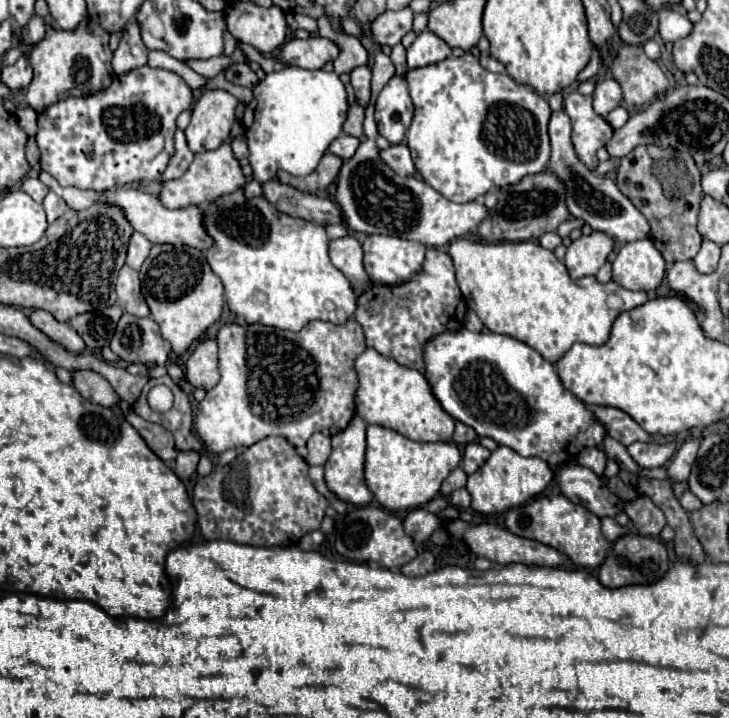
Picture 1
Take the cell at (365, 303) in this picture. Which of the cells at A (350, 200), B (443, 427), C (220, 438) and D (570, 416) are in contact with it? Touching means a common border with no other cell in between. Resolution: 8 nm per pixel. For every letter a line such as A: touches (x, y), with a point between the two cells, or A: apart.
A: touches (436, 246)
B: touches (395, 361)
C: touches (361, 329)
D: touches (432, 339)

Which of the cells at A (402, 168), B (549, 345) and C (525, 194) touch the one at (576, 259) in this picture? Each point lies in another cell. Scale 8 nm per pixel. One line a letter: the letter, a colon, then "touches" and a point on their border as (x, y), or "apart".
A: apart
B: touches (574, 277)
C: apart

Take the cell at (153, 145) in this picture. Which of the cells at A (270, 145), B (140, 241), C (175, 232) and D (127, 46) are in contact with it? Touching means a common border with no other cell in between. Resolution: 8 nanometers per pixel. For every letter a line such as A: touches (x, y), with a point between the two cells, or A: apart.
A: apart
B: apart
C: touches (83, 189)
D: touches (129, 70)

